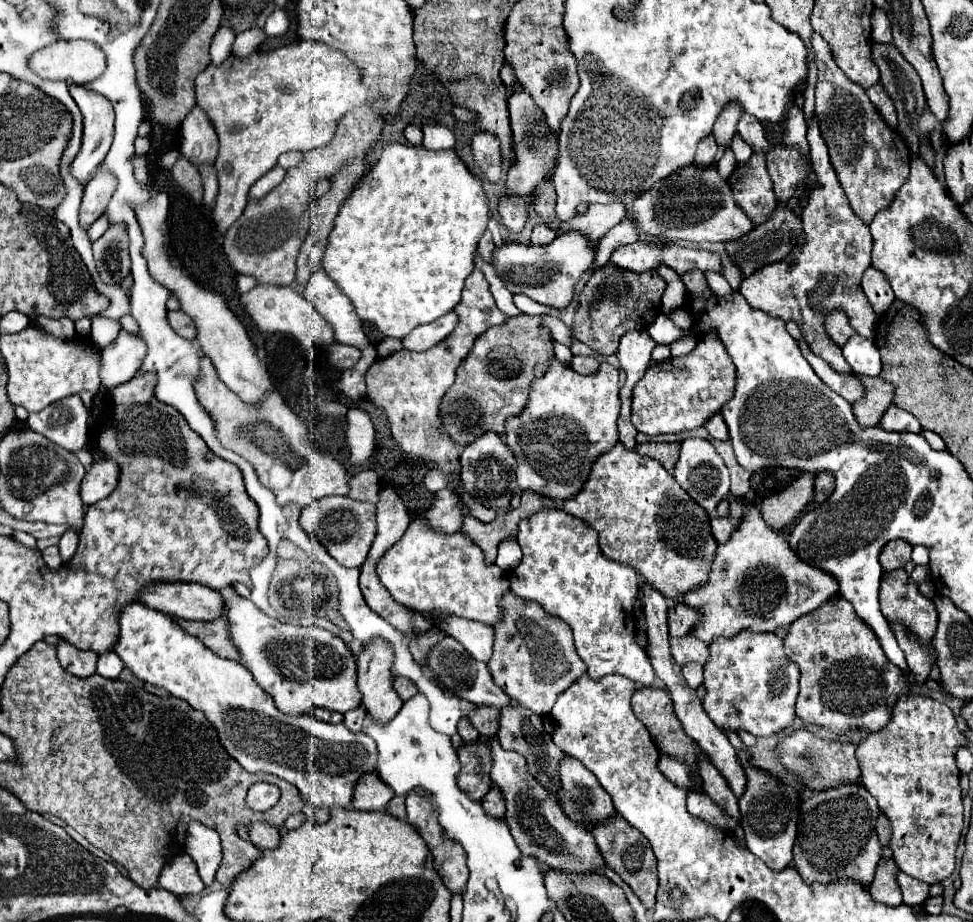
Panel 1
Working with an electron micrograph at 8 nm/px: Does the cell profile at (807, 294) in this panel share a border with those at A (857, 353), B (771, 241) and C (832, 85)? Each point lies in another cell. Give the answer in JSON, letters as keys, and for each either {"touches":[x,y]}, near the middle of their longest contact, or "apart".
{"A":{"touches":[846,360]},"B":{"touches":[771,263]},"C":{"touches":[837,175]}}

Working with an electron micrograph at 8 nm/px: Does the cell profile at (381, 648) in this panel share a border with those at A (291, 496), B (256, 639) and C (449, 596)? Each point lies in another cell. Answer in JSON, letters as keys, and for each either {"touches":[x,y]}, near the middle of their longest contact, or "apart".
{"A":"apart","B":{"touches":[356,683]},"C":"apart"}

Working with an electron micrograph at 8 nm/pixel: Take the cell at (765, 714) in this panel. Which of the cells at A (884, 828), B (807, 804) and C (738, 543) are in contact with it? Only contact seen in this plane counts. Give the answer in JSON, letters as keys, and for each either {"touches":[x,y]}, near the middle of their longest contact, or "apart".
{"A":"apart","B":"apart","C":{"touches":[739,633]}}

